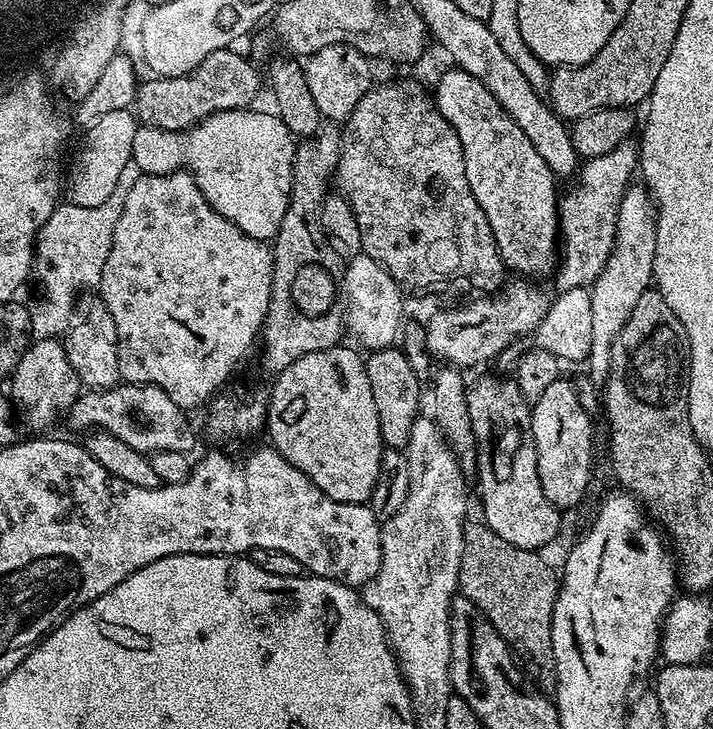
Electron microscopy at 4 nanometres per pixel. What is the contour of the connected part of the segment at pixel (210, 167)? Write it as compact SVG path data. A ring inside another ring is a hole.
M242 108L216 112L183 132L137 127L131 163L150 176L181 170L190 173L208 205L222 218L234 222L250 238L271 241L282 226L282 218L286 218L298 140L275 111L254 111Z

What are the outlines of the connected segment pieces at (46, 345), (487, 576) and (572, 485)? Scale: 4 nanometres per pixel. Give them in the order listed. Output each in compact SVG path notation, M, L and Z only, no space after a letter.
M56 338L29 343L16 371L10 377L10 383L12 383L11 403L19 409L19 419L21 416L28 428L50 427L59 416L61 419L62 414L67 413L82 391L78 374L74 366L70 366L70 358L66 358L64 345Z
M483 522L464 525L459 591L478 606L502 639L514 646L515 655L525 656L536 668L550 664L552 611L558 591L557 573L555 576L540 556L539 551L510 546L506 538L498 538Z
M561 378L550 382L550 387L544 391L542 398L538 398L531 405L532 437L538 458L538 478L542 482L542 494L554 507L567 510L580 503L586 492L592 474L592 420L590 413L582 408L571 379Z

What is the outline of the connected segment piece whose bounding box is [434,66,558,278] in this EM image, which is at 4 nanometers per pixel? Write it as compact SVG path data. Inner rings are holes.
M449 67L449 72L440 76L436 84L434 99L436 108L454 126L458 138L462 142L464 161L466 162L466 178L470 182L470 190L482 206L482 214L486 214L486 222L490 222L492 242L500 251L501 258L509 269L517 268L517 273L528 278L544 276L552 267L558 264L558 191L556 192L557 177L553 176L550 166L542 162L542 154L534 150L534 142L522 134L522 130L502 110L498 98L461 68Z

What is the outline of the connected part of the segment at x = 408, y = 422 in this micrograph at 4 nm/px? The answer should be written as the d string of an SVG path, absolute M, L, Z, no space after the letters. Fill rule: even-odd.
M399 346L369 351L364 361L364 369L366 378L370 378L370 394L374 394L374 410L378 410L380 436L389 448L407 449L412 423L421 411L422 381L414 374L410 362L406 362L406 354Z

